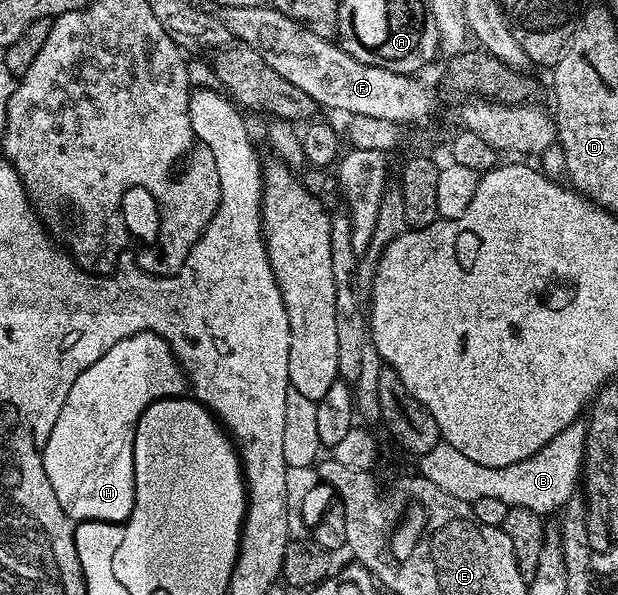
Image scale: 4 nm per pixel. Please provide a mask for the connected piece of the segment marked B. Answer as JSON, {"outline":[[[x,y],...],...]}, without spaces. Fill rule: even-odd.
{"outline":[[[577,421],[566,429],[562,429],[562,433],[558,433],[558,437],[554,437],[545,447],[538,449],[538,453],[526,457],[526,461],[518,461],[514,465],[506,465],[505,467],[487,467],[486,465],[472,463],[470,457],[462,457],[462,453],[458,453],[458,449],[454,449],[454,445],[441,441],[438,445],[434,445],[434,449],[430,449],[430,453],[419,456],[419,474],[430,480],[443,492],[450,493],[453,497],[462,498],[469,505],[482,497],[498,497],[498,501],[505,503],[508,508],[525,507],[526,509],[534,509],[539,515],[548,517],[551,516],[551,511],[559,512],[568,502],[568,499],[577,494],[576,482],[580,483],[582,479],[584,446],[587,436],[587,426],[583,422]]]}

